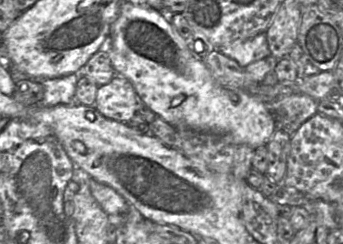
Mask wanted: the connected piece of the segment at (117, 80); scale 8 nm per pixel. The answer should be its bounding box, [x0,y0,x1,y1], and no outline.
[94,75,139,124]

